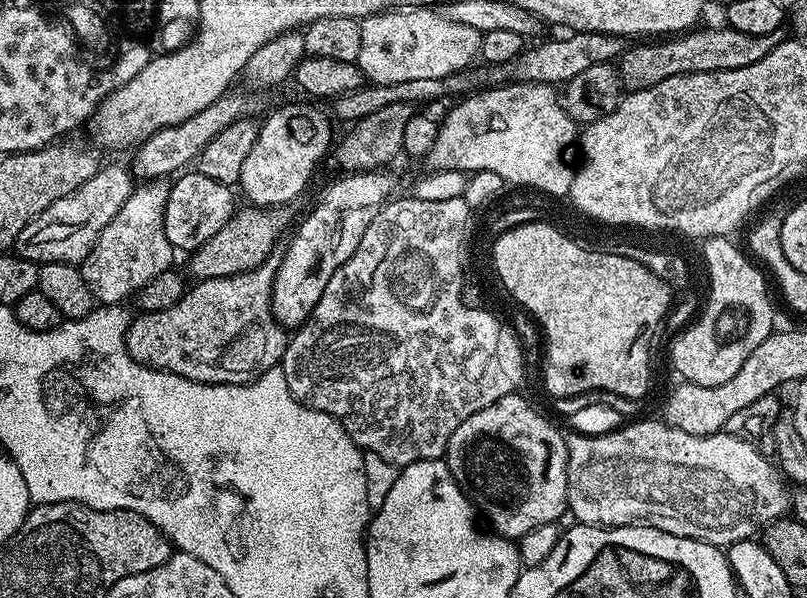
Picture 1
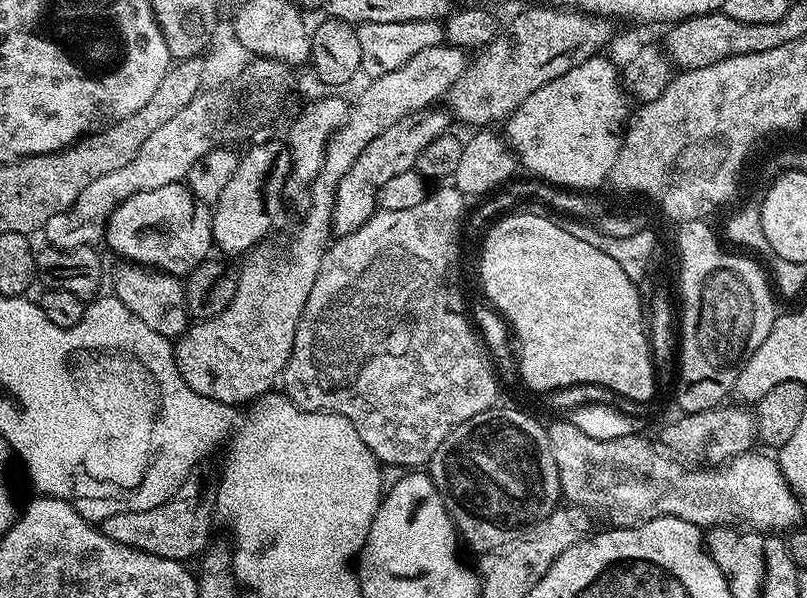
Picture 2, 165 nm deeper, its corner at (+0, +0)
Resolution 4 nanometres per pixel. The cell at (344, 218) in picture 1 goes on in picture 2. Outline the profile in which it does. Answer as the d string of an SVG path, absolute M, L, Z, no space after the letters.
M433 106L414 114L406 114L406 118L401 118L395 126L389 126L385 132L378 134L378 138L374 138L374 142L370 142L366 150L358 154L358 162L354 162L354 166L346 170L342 182L338 182L332 211L332 232L341 237L365 224L378 210L376 199L382 186L386 186L389 178L395 178L397 174L413 171L418 154L422 154L422 150L426 150L426 146L430 146L434 138L445 135L449 131L448 124L450 125L449 113L443 107Z

